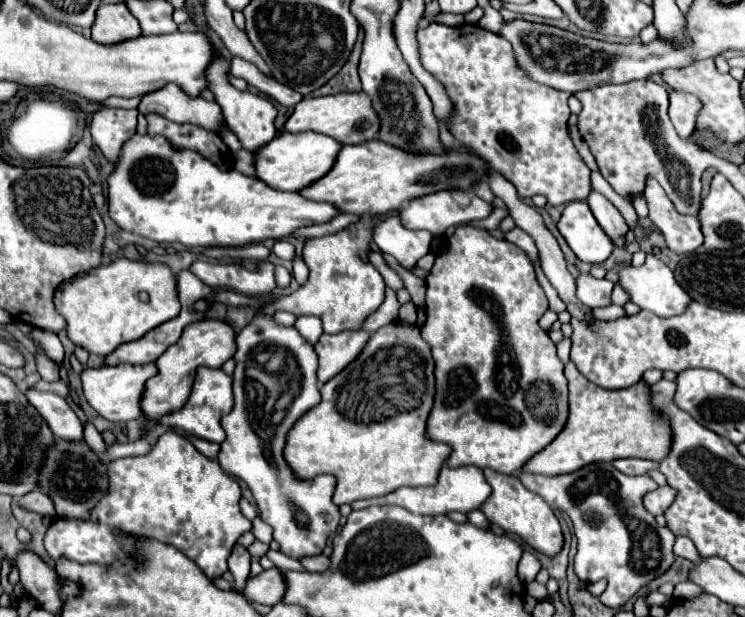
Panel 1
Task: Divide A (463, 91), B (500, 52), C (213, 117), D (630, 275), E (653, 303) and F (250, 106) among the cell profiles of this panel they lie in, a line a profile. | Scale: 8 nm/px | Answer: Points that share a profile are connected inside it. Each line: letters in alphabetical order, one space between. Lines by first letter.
A B
C
D E
F

